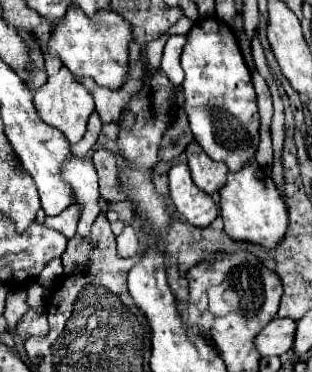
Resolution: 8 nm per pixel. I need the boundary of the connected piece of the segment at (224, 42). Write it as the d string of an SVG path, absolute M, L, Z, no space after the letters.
M200 19L194 23L182 53L182 69L186 73L182 83L186 93L184 111L196 143L212 161L224 161L232 173L240 171L246 163L254 163L260 141L260 113L252 73L232 27L220 19Z

